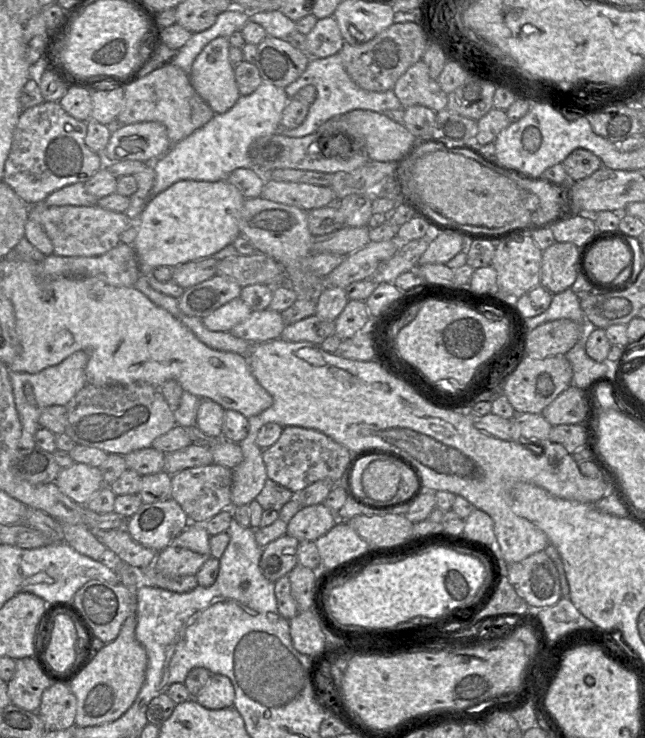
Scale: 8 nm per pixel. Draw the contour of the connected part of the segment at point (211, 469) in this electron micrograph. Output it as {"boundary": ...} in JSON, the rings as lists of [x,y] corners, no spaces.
{"boundary":[[[218,464],[187,468],[171,476],[172,498],[187,514],[190,523],[206,523],[232,506],[232,469]]]}

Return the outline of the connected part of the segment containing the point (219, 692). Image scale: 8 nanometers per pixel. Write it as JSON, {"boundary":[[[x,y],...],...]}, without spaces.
{"boundary":[[[212,674],[206,685],[191,698],[208,709],[227,708],[234,705],[235,689],[227,676]]]}

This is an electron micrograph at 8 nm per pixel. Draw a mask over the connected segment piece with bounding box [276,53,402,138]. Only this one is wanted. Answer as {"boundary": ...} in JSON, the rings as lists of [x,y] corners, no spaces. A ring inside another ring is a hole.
{"boundary":[[[339,53],[326,58],[310,58],[305,71],[294,82],[284,88],[288,97],[294,97],[298,91],[312,85],[317,89],[316,100],[310,105],[308,115],[304,122],[294,129],[280,127],[276,133],[281,133],[292,138],[299,138],[314,133],[324,122],[338,114],[343,114],[355,109],[383,112],[388,109],[400,109],[402,104],[393,89],[382,92],[365,90],[359,87],[346,72],[342,57]]]}

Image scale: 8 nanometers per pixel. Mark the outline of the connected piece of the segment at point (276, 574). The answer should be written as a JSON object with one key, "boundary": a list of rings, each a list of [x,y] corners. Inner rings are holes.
{"boundary":[[[284,535],[262,549],[260,569],[266,579],[275,583],[298,565],[297,550],[301,542]]]}

